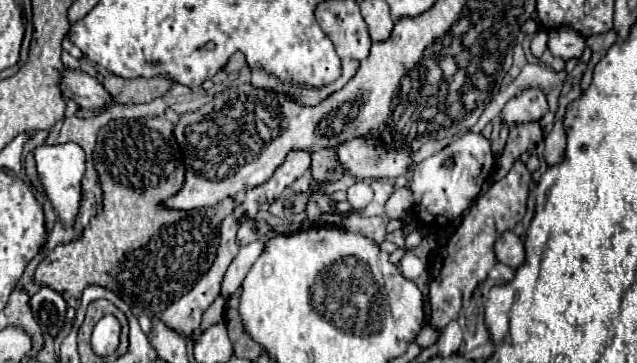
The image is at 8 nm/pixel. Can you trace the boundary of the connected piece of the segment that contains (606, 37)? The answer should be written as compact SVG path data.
M607 31L607 33L601 33L601 35L595 35L595 37L589 37L589 39L587 39L587 45L591 47L593 55L591 55L591 61L589 61L587 75L583 77L583 85L581 85L583 91L589 87L589 79L591 79L593 67L603 59L603 55L607 53L607 49L609 49L611 45L615 45L615 43L617 43L617 33L615 33L615 31Z

